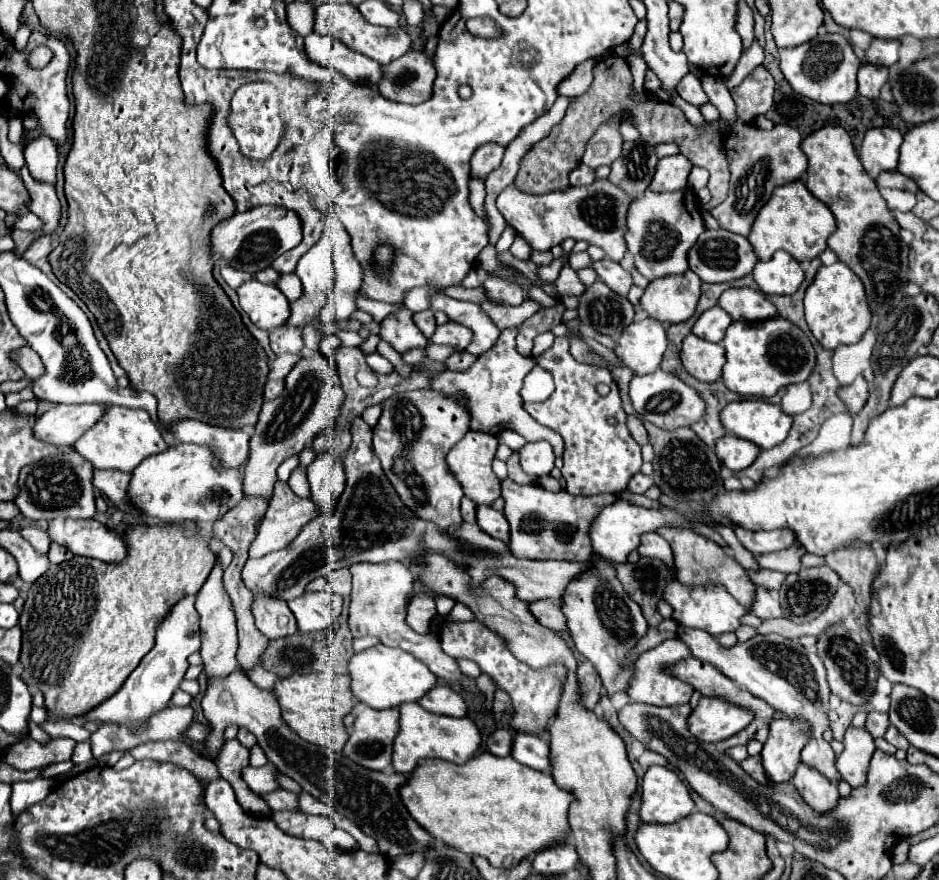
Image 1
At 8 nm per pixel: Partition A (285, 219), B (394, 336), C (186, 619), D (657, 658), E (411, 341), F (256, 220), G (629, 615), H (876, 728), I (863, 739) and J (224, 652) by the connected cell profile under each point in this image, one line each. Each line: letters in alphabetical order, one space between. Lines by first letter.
A F
B E
C
D
G
H
I
J

